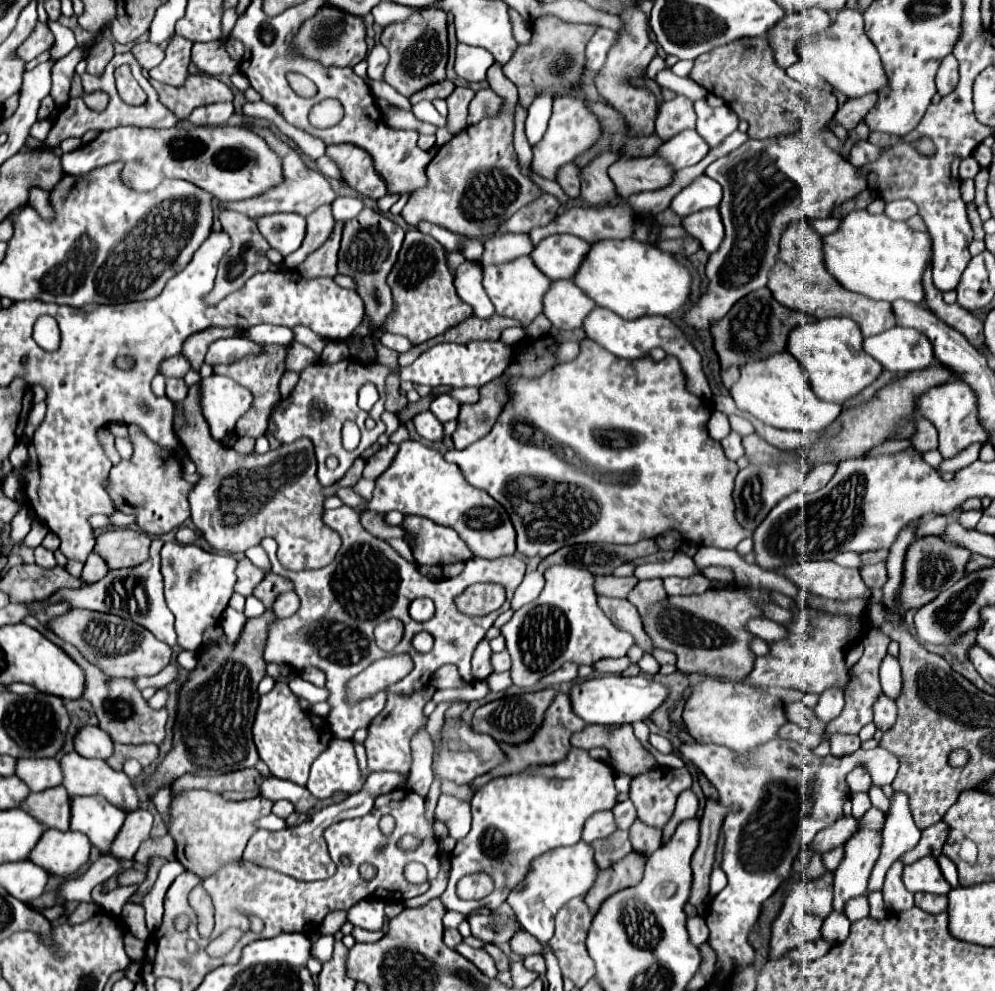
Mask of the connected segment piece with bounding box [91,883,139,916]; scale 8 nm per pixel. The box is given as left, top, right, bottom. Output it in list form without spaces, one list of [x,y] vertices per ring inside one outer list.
[[[101,883],[92,890],[91,895],[93,899],[104,909],[104,911],[108,912],[108,914],[120,916],[123,906],[136,892],[139,884],[118,887],[108,893],[103,893],[103,886],[104,884]]]

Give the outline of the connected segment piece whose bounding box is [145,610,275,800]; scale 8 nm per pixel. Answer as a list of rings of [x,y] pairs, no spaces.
[[[271,610],[259,618],[249,618],[235,644],[227,644],[223,634],[211,644],[207,658],[201,656],[197,668],[183,680],[177,698],[177,718],[173,724],[173,748],[145,780],[149,800],[153,800],[159,788],[171,788],[183,774],[227,774],[257,764],[259,754],[253,744],[251,726],[259,704],[257,684],[265,676],[265,660],[261,654],[267,640],[267,626],[273,620],[275,616]]]

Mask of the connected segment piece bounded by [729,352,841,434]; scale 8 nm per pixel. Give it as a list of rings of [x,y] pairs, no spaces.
[[[777,352],[777,356],[757,360],[757,364],[745,364],[745,368],[739,370],[737,384],[733,384],[729,392],[737,408],[753,414],[767,426],[781,430],[799,430],[803,434],[823,430],[841,412],[839,404],[819,400],[813,394],[807,374],[789,352]]]

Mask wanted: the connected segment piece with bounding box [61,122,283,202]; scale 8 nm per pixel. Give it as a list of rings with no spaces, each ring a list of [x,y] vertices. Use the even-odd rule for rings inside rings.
[[[179,122],[169,130],[153,130],[153,128],[135,128],[135,126],[119,126],[113,130],[101,132],[95,140],[89,144],[83,144],[81,148],[67,152],[61,156],[63,170],[65,174],[85,174],[93,168],[111,164],[111,162],[143,162],[145,166],[163,172],[165,178],[181,178],[189,180],[191,184],[203,188],[209,192],[213,198],[219,202],[231,202],[231,200],[245,200],[259,196],[267,192],[271,186],[281,184],[283,174],[281,174],[281,158],[267,146],[267,142],[257,136],[251,130],[239,128],[239,126],[217,126],[217,128],[207,128],[207,126],[193,126],[189,122]]]

